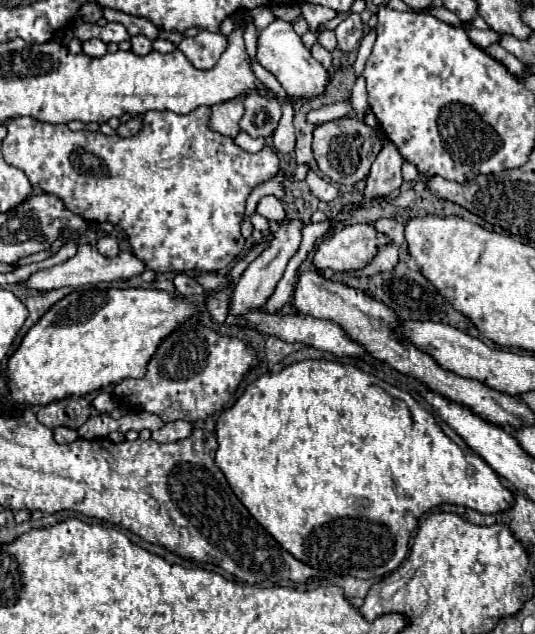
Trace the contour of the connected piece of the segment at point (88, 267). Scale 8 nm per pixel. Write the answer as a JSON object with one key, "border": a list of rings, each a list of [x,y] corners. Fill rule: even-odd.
{"border":[[[84,243],[78,247],[78,253],[60,263],[60,265],[54,265],[50,269],[42,269],[42,271],[36,271],[32,273],[26,281],[22,281],[20,285],[26,287],[26,289],[34,289],[34,291],[54,291],[54,289],[60,289],[60,287],[78,287],[78,285],[92,285],[92,283],[100,283],[100,281],[118,281],[118,279],[130,279],[134,275],[140,275],[144,271],[144,263],[140,263],[140,259],[136,259],[132,253],[128,251],[122,251],[116,259],[108,259],[104,255],[98,253],[96,247]]]}

